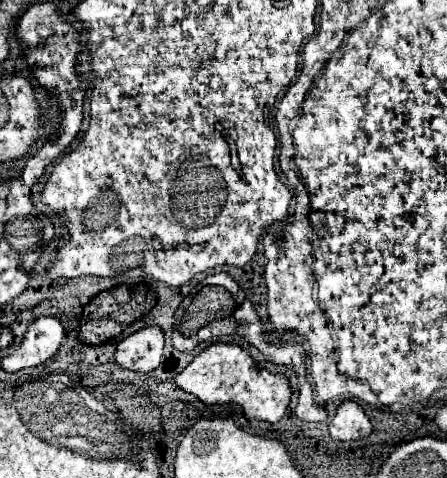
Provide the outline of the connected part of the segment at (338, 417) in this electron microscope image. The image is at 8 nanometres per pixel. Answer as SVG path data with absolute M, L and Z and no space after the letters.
M344 401L340 403L334 419L330 421L330 437L338 441L354 441L362 439L372 433L372 423L362 411L362 407L356 401Z

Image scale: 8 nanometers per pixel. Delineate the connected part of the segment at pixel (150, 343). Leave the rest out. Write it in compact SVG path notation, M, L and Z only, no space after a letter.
M144 327L116 345L116 363L136 373L152 373L162 361L164 333L160 327Z

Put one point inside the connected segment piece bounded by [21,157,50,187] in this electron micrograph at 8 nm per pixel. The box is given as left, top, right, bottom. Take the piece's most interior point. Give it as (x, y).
(34, 169)

